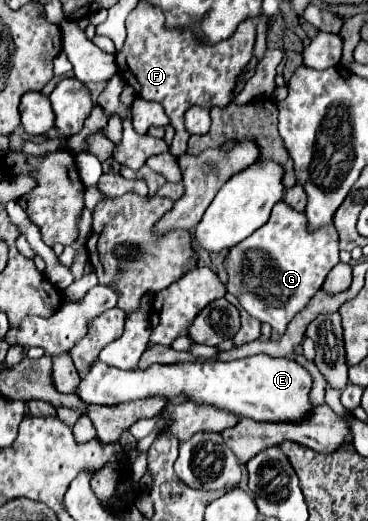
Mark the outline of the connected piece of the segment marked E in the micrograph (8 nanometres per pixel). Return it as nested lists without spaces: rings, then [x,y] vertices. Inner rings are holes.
[[[257,354],[233,362],[207,362],[207,364],[173,364],[151,366],[147,370],[119,370],[95,362],[81,378],[75,394],[85,404],[115,406],[139,398],[173,398],[181,392],[197,404],[211,404],[215,408],[253,418],[257,422],[303,422],[313,414],[315,404],[309,398],[313,388],[311,374],[289,358],[271,358]]]

